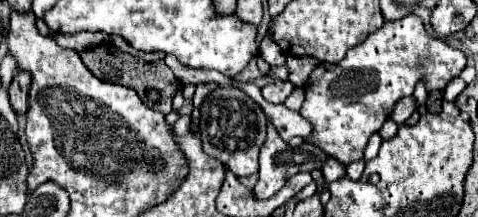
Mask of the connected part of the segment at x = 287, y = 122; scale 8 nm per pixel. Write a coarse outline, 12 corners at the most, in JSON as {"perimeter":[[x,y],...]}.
{"perimeter":[[254,84],[240,86],[262,106],[280,138],[308,136],[310,124],[284,104],[270,104]]}

